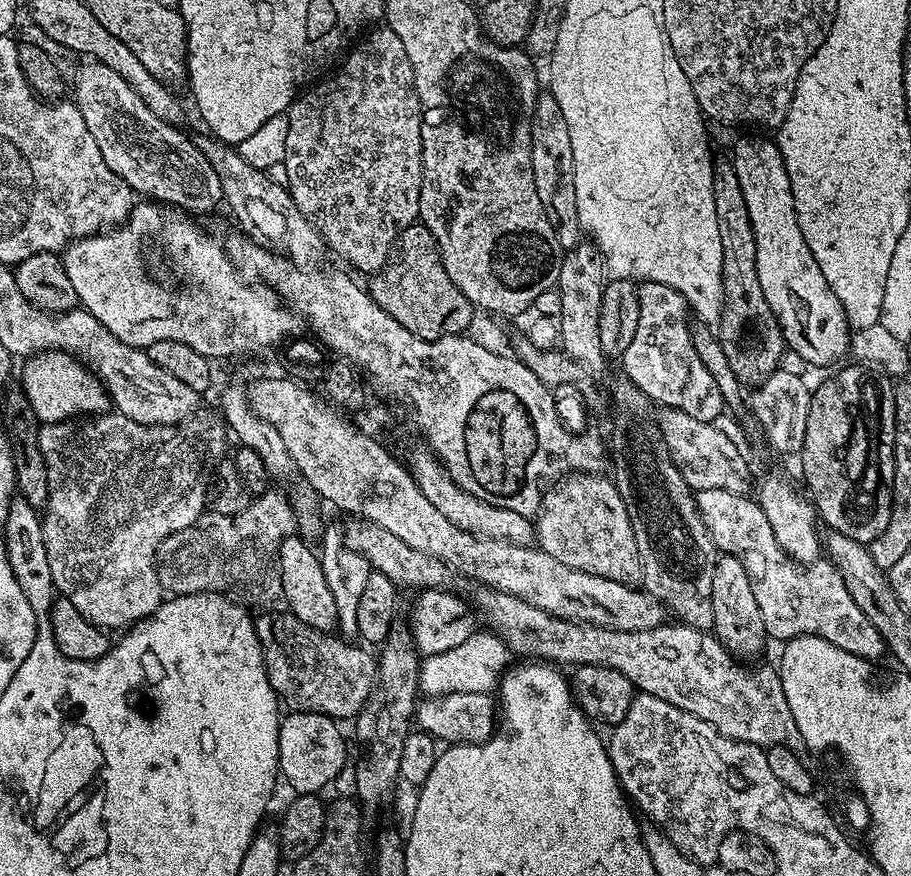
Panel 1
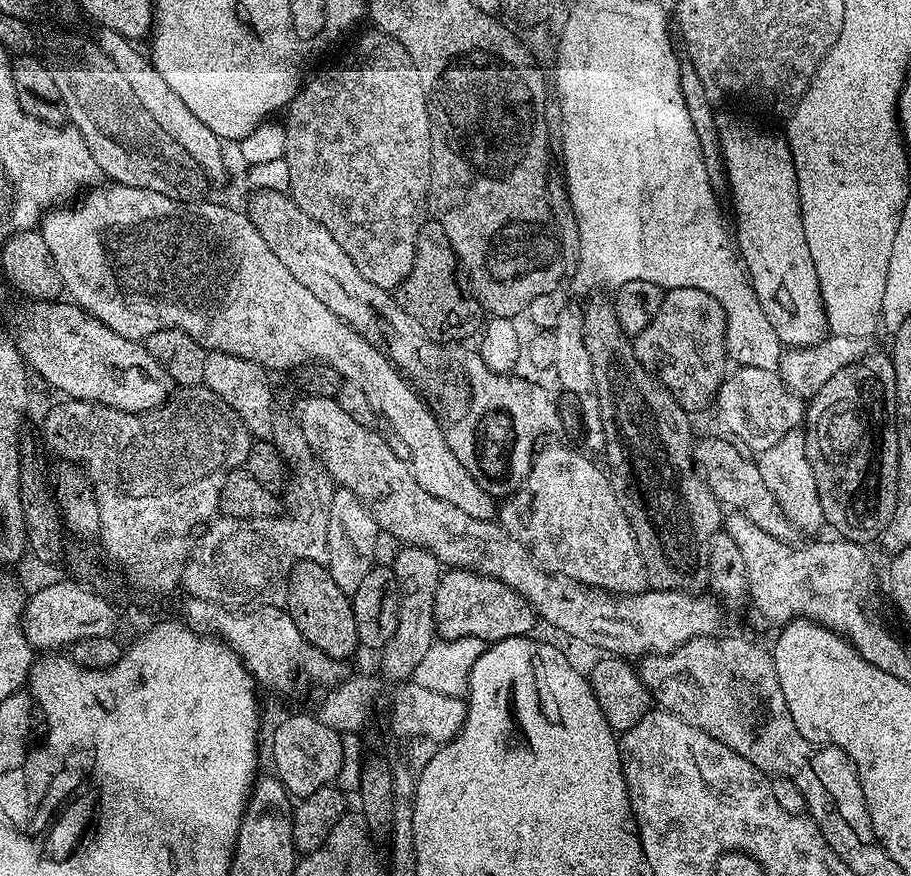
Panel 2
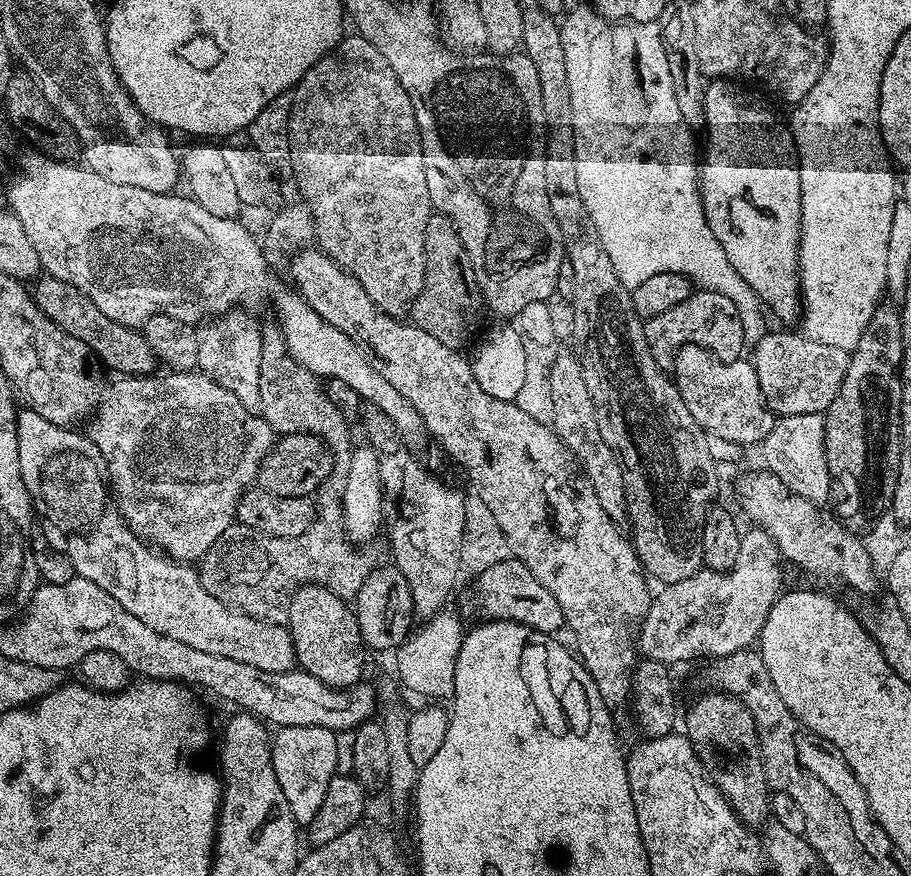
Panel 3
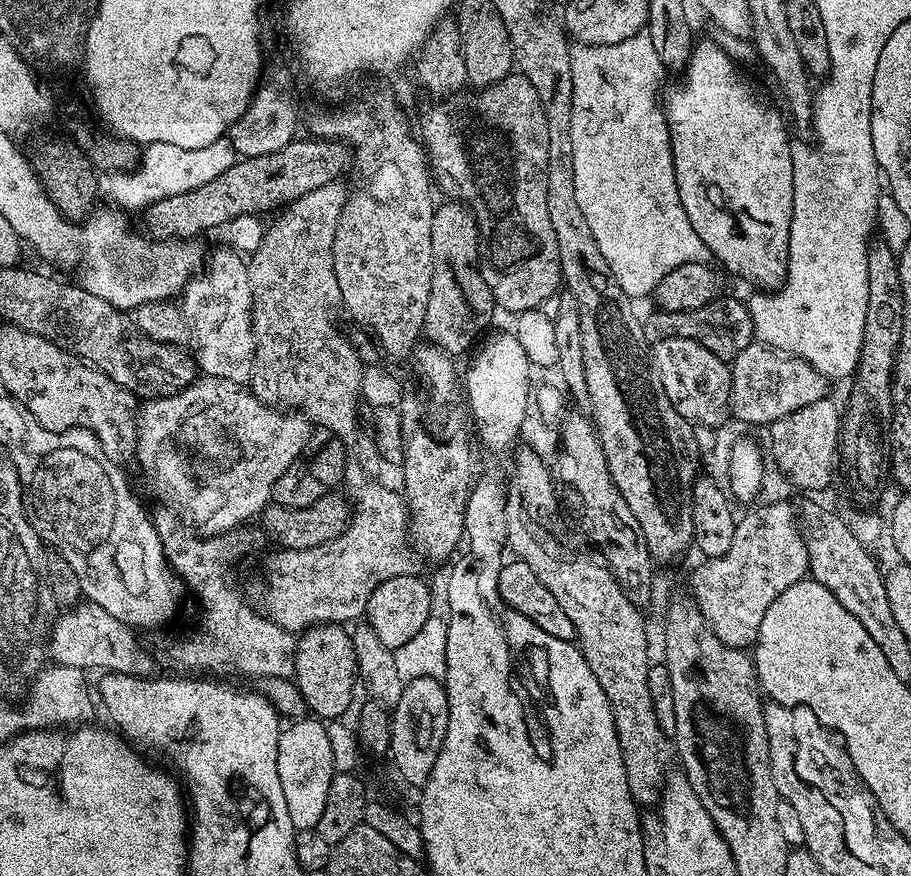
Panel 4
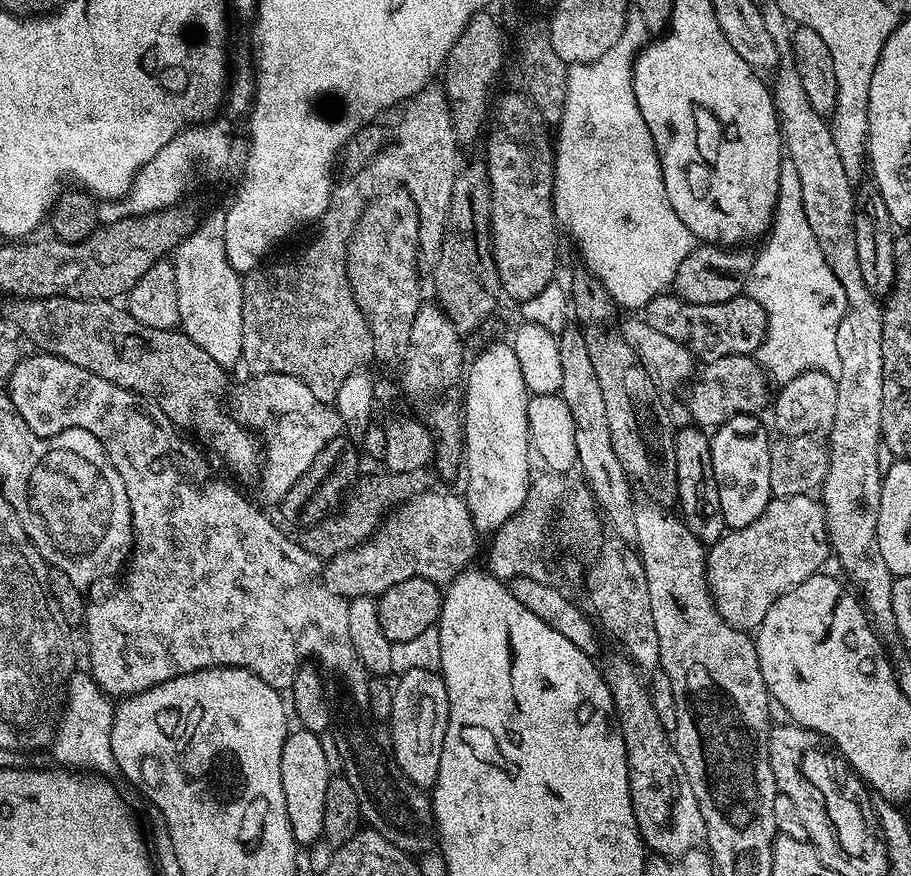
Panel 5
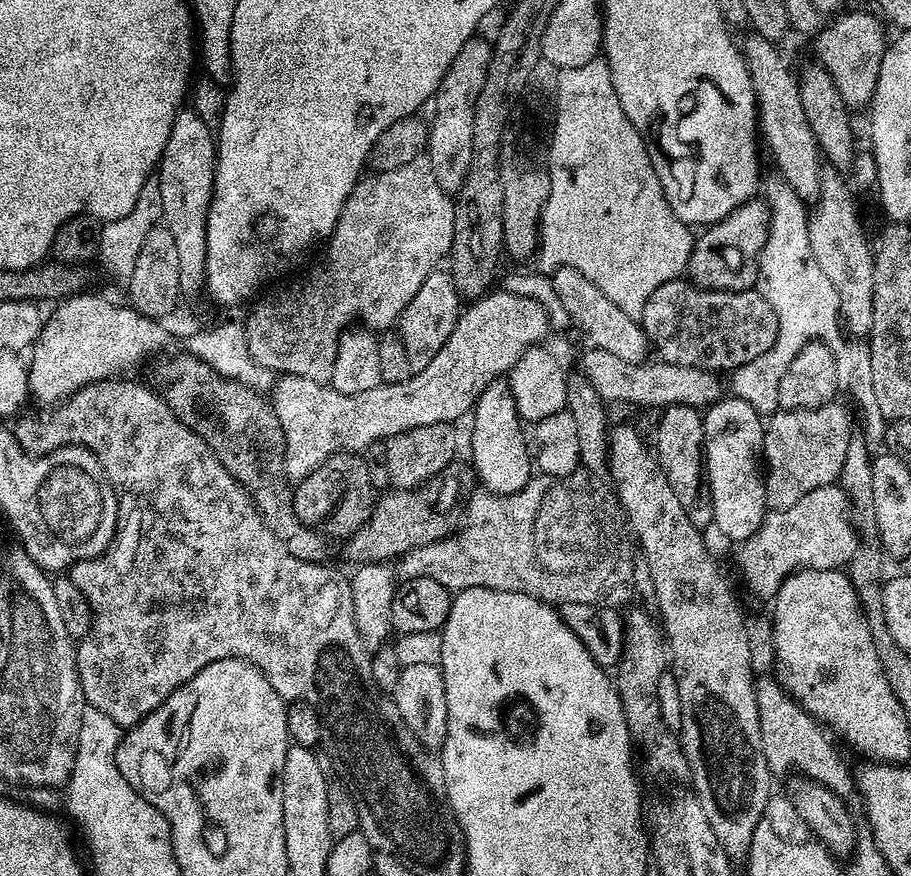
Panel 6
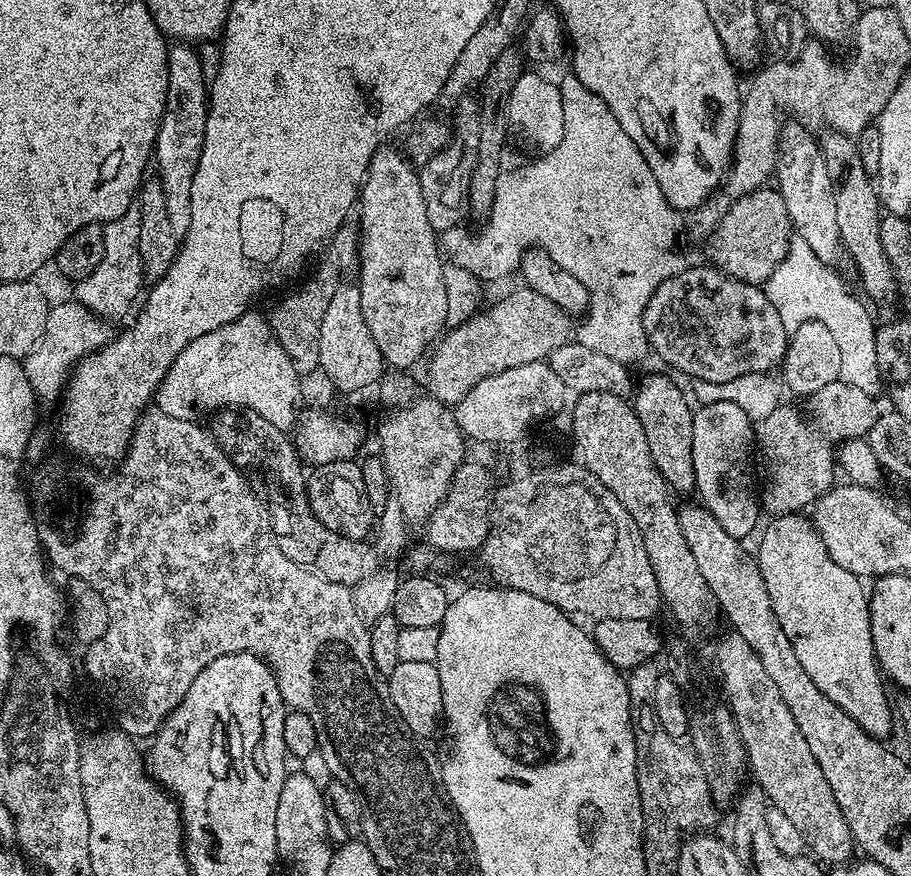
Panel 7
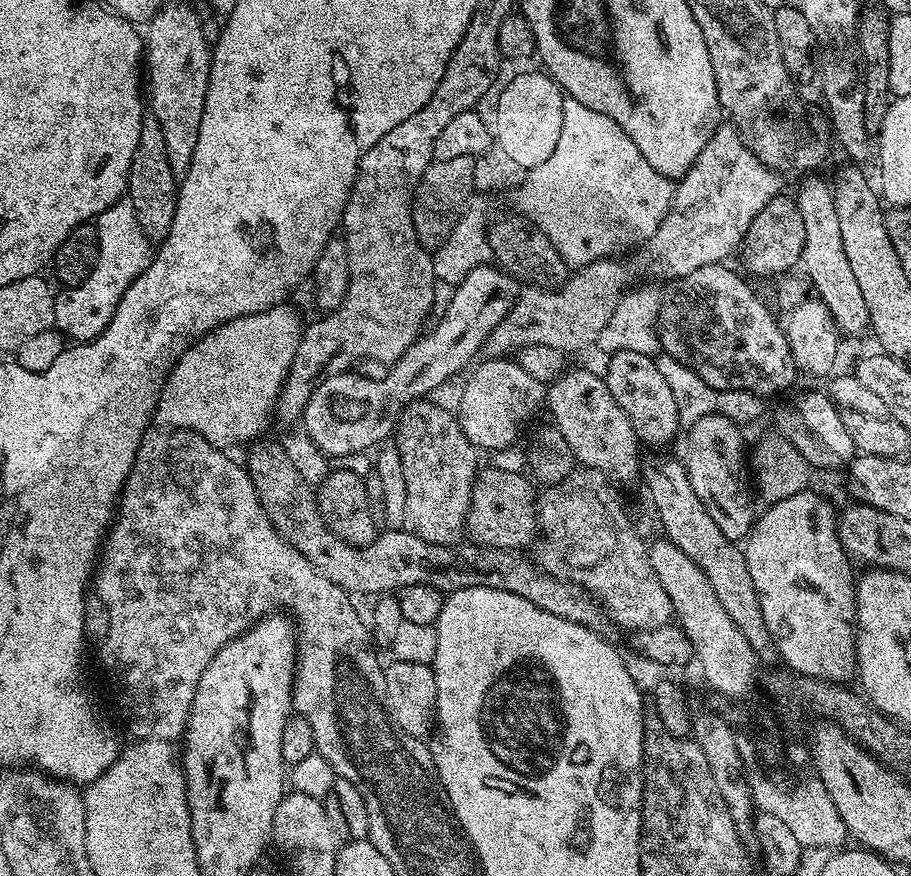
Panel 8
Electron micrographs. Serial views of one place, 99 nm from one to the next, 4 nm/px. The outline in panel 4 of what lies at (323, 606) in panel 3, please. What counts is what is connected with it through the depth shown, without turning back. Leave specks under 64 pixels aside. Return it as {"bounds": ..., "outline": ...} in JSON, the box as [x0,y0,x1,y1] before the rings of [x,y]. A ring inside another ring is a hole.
{"bounds":[294,624,358,722],"outline":[[[313,624],[299,633],[296,642],[296,671],[294,673],[296,688],[304,699],[305,709],[313,717],[325,722],[339,721],[344,711],[352,704],[352,695],[358,692],[358,677],[356,675],[356,655],[352,645],[349,629],[343,624]]]}

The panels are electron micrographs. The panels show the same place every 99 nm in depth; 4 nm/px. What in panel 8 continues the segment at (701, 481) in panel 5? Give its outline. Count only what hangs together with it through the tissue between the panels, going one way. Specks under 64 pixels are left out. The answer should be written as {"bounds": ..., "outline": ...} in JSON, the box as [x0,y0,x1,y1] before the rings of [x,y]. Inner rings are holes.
{"bounds":[602,350,682,448],"outline":[[[618,350],[607,357],[608,365],[602,369],[602,375],[614,402],[626,410],[630,422],[636,431],[636,437],[645,445],[660,448],[668,444],[682,428],[678,414],[678,402],[666,383],[666,378],[658,374],[656,360],[646,354],[634,354],[631,350]]]}

